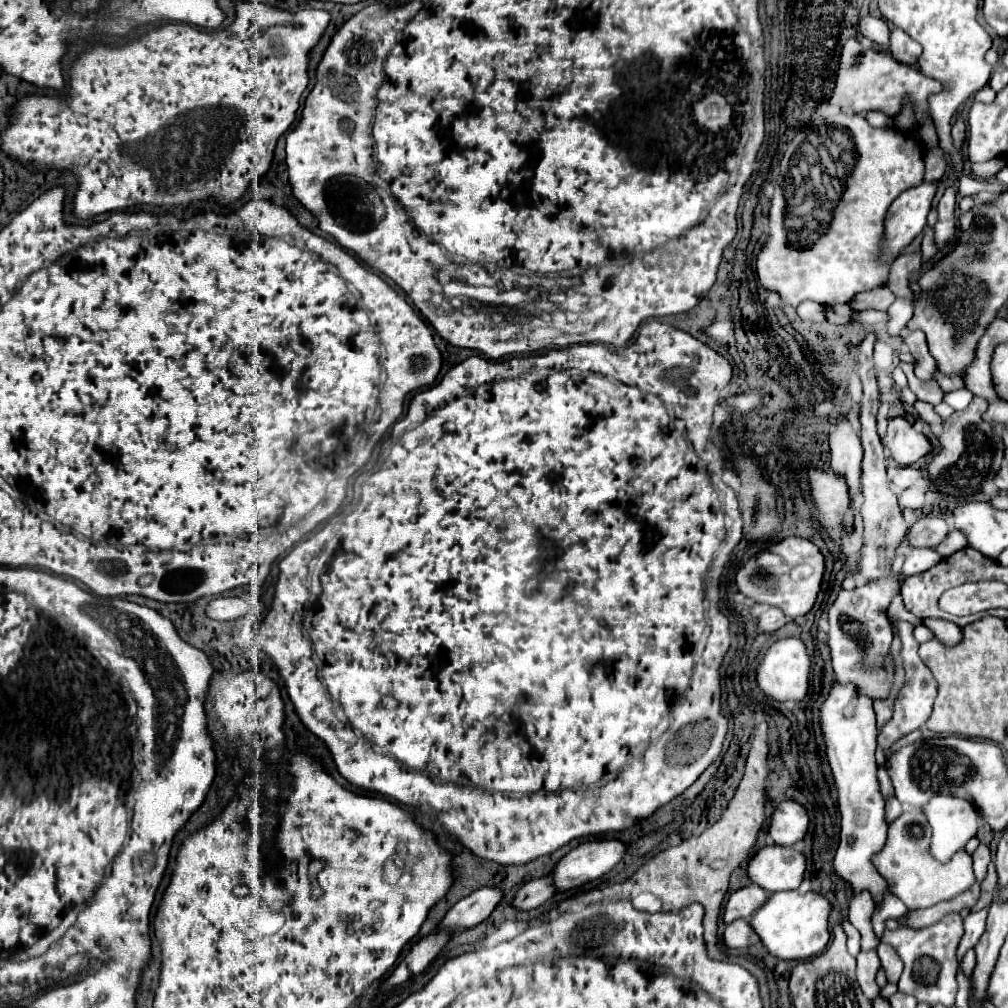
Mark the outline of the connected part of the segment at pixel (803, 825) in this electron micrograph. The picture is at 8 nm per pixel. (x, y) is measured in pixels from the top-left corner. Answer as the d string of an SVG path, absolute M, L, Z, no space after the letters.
M783 801L777 805L777 811L771 815L769 837L775 845L789 847L803 839L809 825L809 817L803 805L795 801Z

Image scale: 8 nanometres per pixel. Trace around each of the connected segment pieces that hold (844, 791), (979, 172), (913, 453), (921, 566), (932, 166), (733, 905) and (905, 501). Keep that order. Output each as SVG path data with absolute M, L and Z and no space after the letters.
M833 679L829 695L821 705L821 733L825 741L825 755L833 771L841 813L841 843L835 855L835 871L841 879L851 883L853 891L869 889L873 899L879 901L881 895L887 891L887 883L873 867L871 857L885 843L887 823L885 823L885 803L879 793L875 777L877 723L871 697L859 691L855 683L841 683Z
M995 157L995 159L989 159L989 161L985 161L985 163L975 163L975 165L973 165L973 173L975 173L977 177L987 179L987 177L995 175L997 171L1001 171L1005 165L1007 165L1007 159Z
M893 417L889 421L885 443L889 443L889 441L895 445L885 445L885 447L889 449L891 457L903 465L917 463L931 451L931 443L927 441L927 437L917 433L911 427L911 423L903 417Z
M913 549L903 565L903 575L909 577L913 573L921 573L927 571L929 567L933 567L933 563L937 563L941 559L941 555L935 549Z
M931 149L927 151L925 155L925 175L923 175L923 181L927 183L933 183L933 181L939 181L945 173L945 157L943 157L943 151L941 149Z
M749 885L749 887L733 891L725 903L723 921L729 925L731 921L751 917L753 911L757 911L757 907L765 903L765 899L767 899L767 891L761 891L761 887L757 885Z
M905 489L901 495L899 495L899 507L901 511L907 511L907 509L919 509L925 501L924 491L917 491L917 489Z

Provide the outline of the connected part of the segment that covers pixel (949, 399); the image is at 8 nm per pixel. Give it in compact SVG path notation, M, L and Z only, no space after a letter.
M966 387L961 389L945 392L943 402L950 405L954 410L965 409L972 401L974 395Z

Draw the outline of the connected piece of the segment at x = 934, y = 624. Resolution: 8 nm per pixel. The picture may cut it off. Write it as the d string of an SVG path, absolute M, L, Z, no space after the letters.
M929 617L929 619L923 621L923 625L929 627L929 629L933 631L935 639L937 639L939 643L943 643L945 647L955 647L955 645L961 643L961 637L963 637L961 627L955 625L955 623L951 623L951 621L937 619L937 617Z

